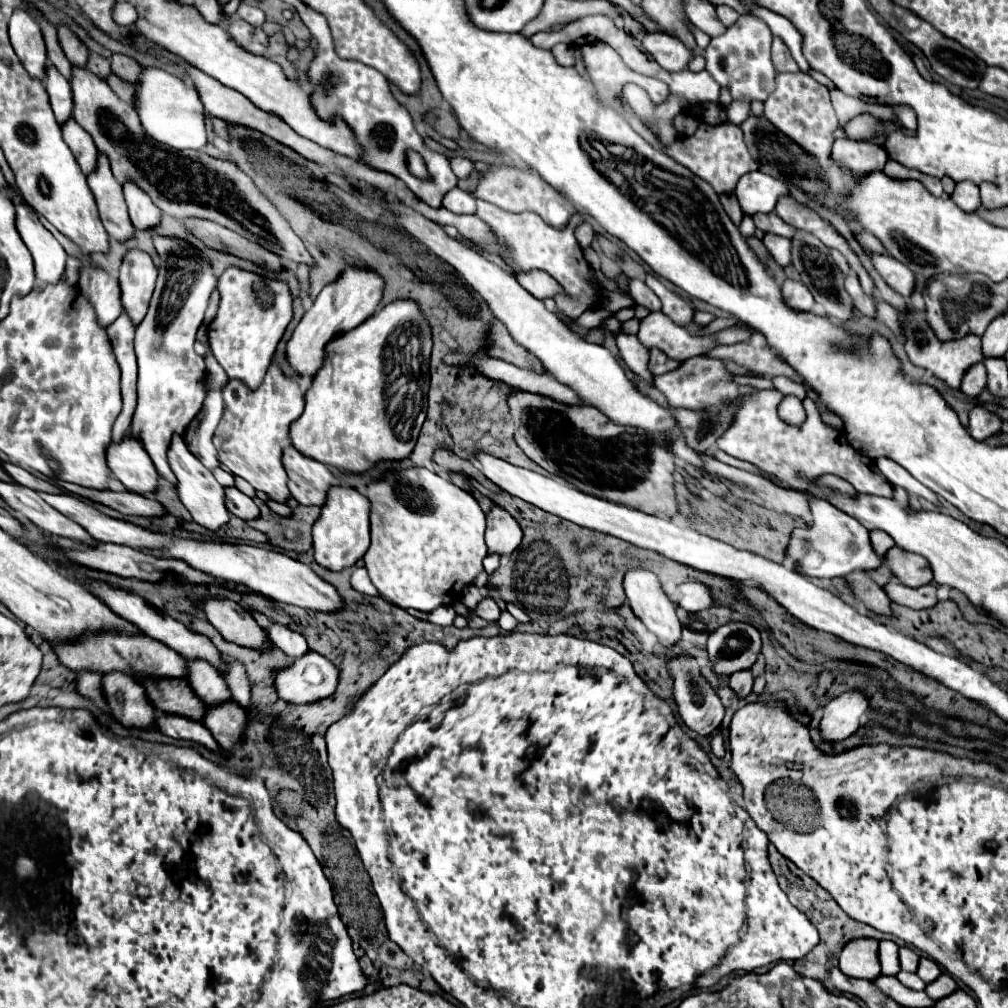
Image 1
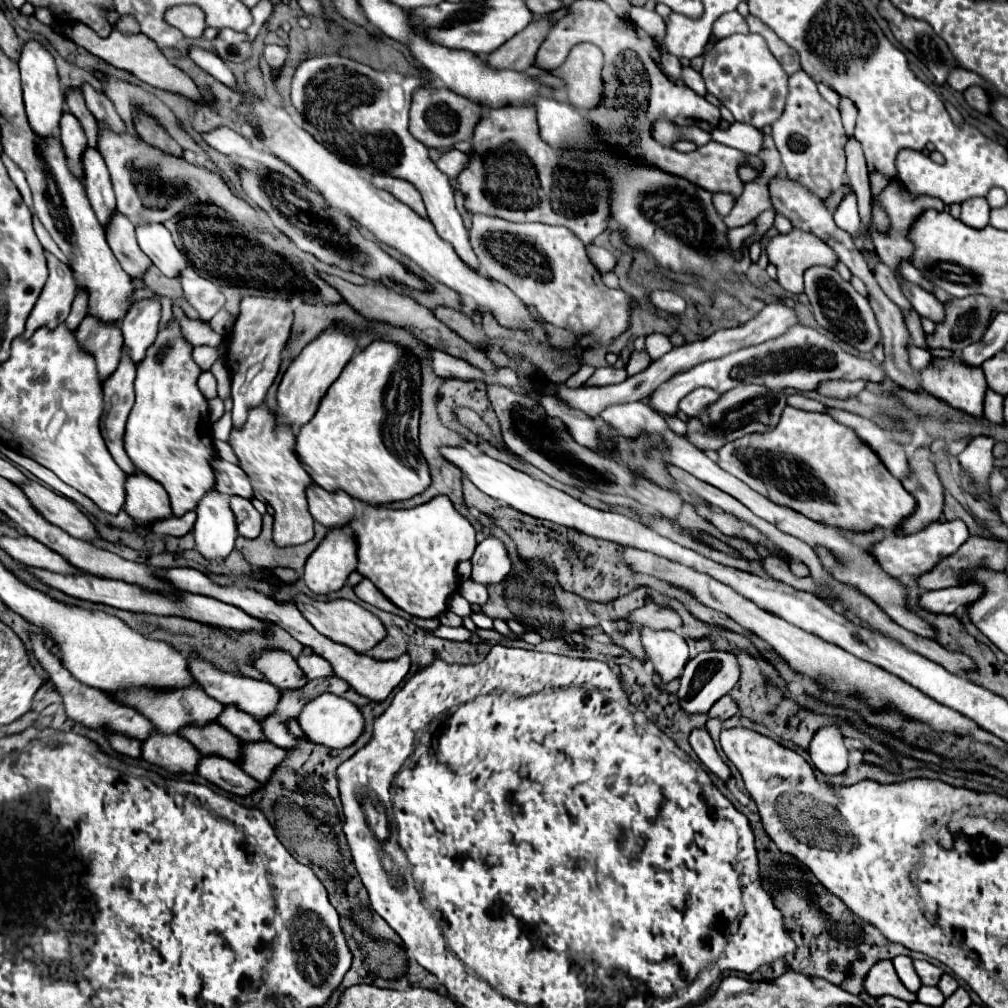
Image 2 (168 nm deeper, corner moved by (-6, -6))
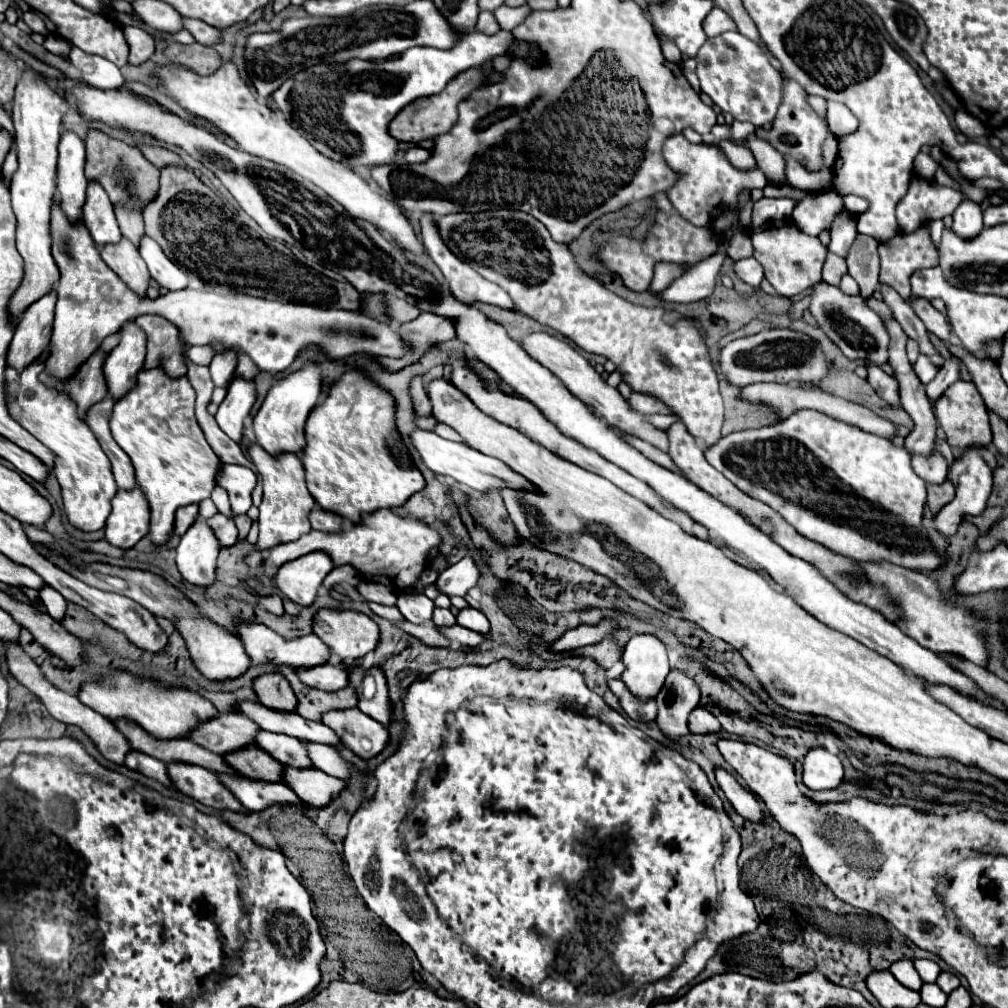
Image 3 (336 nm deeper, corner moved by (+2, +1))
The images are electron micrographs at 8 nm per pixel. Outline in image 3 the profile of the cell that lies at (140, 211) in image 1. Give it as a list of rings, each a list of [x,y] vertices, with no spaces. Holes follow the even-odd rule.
[[[143,235],[141,237],[141,243],[139,243],[139,253],[141,253],[141,257],[147,263],[151,277],[161,287],[167,287],[171,291],[177,291],[177,289],[185,289],[187,287],[187,283],[189,283],[187,273],[179,265],[175,265],[163,253],[163,249],[159,247],[159,243],[155,239],[151,239],[149,235]]]

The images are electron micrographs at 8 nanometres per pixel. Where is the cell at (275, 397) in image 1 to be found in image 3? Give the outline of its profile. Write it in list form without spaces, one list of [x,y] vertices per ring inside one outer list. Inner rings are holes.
[[[259,443],[247,445],[247,453],[249,453],[249,459],[255,465],[255,469],[263,481],[263,503],[259,507],[257,547],[261,551],[265,551],[265,549],[271,549],[275,545],[295,541],[295,539],[303,537],[305,533],[309,533],[311,525],[309,525],[307,513],[315,505],[315,501],[305,485],[305,473],[303,473],[301,459],[295,453],[271,455]]]

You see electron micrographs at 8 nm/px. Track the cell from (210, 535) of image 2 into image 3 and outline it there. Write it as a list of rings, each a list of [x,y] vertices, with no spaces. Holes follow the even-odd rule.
[[[197,519],[181,537],[177,547],[177,567],[191,585],[211,585],[215,581],[215,561],[219,541],[205,519]]]

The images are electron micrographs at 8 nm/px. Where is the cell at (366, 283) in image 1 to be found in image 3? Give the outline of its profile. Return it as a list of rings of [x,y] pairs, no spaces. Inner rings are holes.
[[[307,361],[299,371],[289,373],[281,381],[277,381],[269,389],[259,413],[253,419],[253,431],[257,443],[261,443],[265,451],[273,455],[281,451],[291,451],[301,457],[301,449],[305,447],[305,433],[303,433],[305,419],[309,411],[317,405],[319,395],[321,395],[321,365],[317,361]]]

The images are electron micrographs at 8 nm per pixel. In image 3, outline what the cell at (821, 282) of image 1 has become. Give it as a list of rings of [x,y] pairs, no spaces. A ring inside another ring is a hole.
[[[819,281],[811,287],[811,315],[815,317],[817,325],[825,331],[825,335],[849,357],[849,359],[865,359],[869,363],[883,365],[887,363],[887,345],[889,335],[881,317],[867,307],[861,295],[847,295],[839,287]]]

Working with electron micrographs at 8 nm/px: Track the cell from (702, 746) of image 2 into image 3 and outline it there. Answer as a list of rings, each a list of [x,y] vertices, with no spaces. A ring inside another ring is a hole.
[[[717,765],[715,767],[715,777],[717,777],[719,787],[723,789],[723,793],[727,795],[727,799],[731,801],[733,809],[739,815],[743,815],[743,817],[747,817],[751,821],[763,821],[765,819],[765,815],[763,815],[761,805],[757,803],[757,799],[749,791],[745,791],[731,773],[727,773],[723,767]]]

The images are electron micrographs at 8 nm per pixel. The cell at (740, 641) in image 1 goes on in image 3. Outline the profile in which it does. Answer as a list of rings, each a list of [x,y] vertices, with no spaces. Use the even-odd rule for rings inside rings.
[[[671,669],[663,689],[655,697],[659,707],[659,715],[657,715],[659,729],[671,739],[689,733],[687,717],[699,705],[699,699],[701,699],[701,691],[697,681],[691,679],[681,669]]]

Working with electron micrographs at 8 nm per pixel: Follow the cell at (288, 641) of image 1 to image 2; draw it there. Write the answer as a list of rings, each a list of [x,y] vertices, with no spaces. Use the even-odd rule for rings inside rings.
[[[301,654],[299,658],[297,658],[297,664],[299,664],[299,668],[305,672],[305,676],[309,678],[309,680],[315,680],[315,678],[327,678],[327,676],[333,676],[333,670],[331,670],[331,664],[325,660],[325,658],[321,658],[321,656],[317,656],[317,654],[309,654],[309,656],[305,656],[305,654]]]

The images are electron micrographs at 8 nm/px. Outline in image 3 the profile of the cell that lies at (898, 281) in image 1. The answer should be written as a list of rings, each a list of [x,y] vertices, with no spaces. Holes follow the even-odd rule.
[[[911,297],[911,299],[909,299],[909,303],[911,303],[913,311],[917,313],[917,317],[925,323],[927,331],[935,333],[935,335],[937,335],[939,339],[943,339],[943,341],[947,341],[947,339],[949,339],[951,329],[949,329],[947,317],[945,317],[941,311],[937,311],[937,309],[931,305],[931,301],[929,301],[929,299]]]

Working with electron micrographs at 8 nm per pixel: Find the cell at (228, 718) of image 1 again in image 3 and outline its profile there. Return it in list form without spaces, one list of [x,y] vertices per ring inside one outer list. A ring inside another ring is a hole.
[[[283,765],[281,779],[299,799],[311,805],[327,805],[345,787],[343,781],[321,773],[321,769],[315,767]]]

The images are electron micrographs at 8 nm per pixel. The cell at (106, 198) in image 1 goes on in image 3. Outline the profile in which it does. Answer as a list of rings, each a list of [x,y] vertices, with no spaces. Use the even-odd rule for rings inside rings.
[[[123,237],[119,243],[103,245],[101,249],[103,261],[139,295],[145,295],[149,287],[149,271],[143,257],[137,253],[133,243]]]

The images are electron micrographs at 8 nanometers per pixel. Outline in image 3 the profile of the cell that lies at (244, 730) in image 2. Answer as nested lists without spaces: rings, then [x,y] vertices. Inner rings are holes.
[[[259,731],[255,735],[255,743],[265,749],[273,759],[285,763],[285,765],[297,765],[297,767],[313,767],[305,749],[301,743],[289,735],[281,733],[269,733],[269,731]]]

